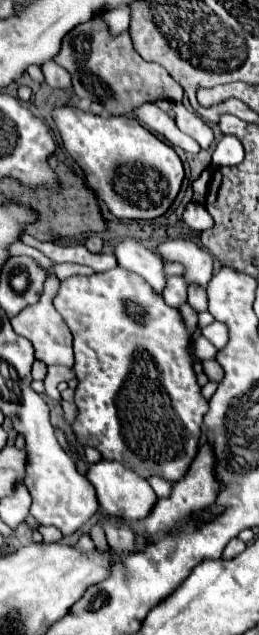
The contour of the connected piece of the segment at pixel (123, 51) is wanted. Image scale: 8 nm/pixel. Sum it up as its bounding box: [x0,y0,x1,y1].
[55,16,183,114]

